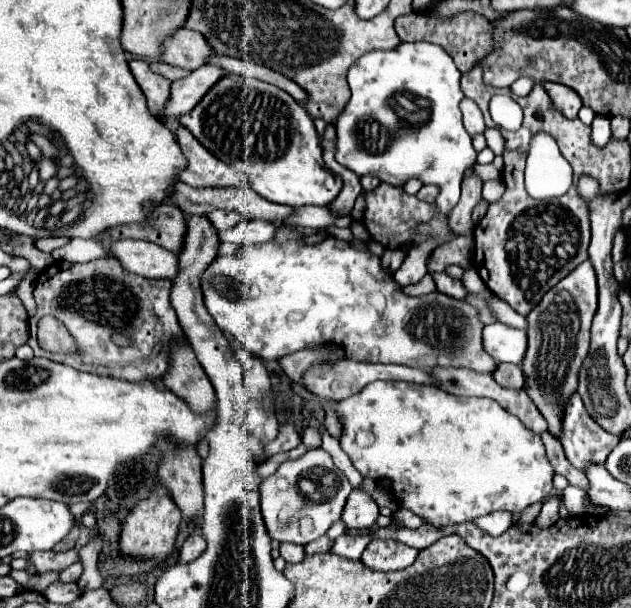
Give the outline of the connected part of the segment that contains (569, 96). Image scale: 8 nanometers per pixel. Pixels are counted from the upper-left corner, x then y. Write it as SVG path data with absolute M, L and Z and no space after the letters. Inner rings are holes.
M544 82L546 92L550 94L554 106L566 114L566 118L578 118L578 110L582 108L582 100L578 98L578 94L574 90L570 90L568 86L556 84L556 82Z

